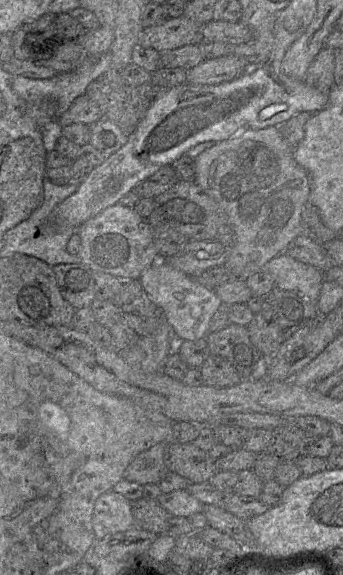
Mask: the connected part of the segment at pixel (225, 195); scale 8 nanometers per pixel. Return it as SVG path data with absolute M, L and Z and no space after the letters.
M278 126L242 130L230 139L217 142L195 159L197 184L218 202L235 233L234 244L228 247L224 266L236 277L247 280L250 275L264 270L270 260L284 253L288 245L302 234L302 212L310 201L311 193L309 175L296 162L294 148L288 144Z

